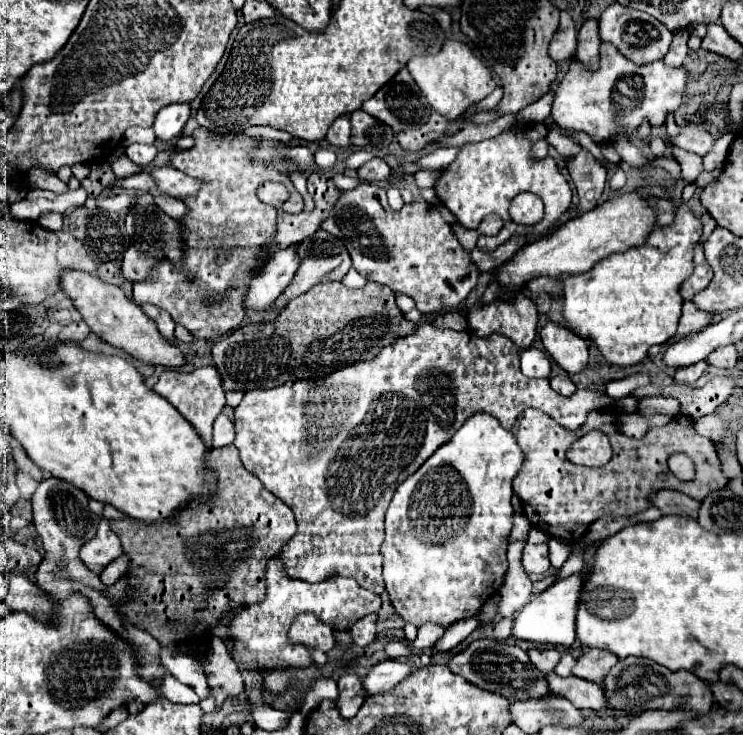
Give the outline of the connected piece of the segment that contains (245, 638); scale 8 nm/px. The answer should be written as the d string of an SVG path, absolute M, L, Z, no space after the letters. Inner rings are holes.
M275 556L267 566L267 598L261 604L253 604L249 608L243 608L241 614L231 622L229 634L233 638L235 656L239 660L247 662L249 666L255 666L253 660L257 660L259 668L305 668L305 666L311 664L309 650L307 648L295 648L287 640L287 630L289 630L289 626L291 626L291 622L295 620L297 614L313 612L333 630L349 630L363 616L367 616L371 612L377 612L379 608L381 608L381 598L377 594L361 588L353 578L335 578L335 580L327 580L327 582L319 582L319 584L309 584L309 582L301 582L301 580L289 580L285 576L285 572L281 570L281 560Z

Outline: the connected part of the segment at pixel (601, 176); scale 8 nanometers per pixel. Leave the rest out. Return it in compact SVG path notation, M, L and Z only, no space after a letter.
M581 150L567 168L577 188L577 196L579 196L577 216L581 216L585 210L589 212L593 206L597 206L601 192L605 188L607 172L587 150Z

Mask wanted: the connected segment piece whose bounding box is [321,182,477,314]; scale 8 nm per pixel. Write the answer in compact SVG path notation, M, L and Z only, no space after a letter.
M361 182L355 190L341 192L337 216L325 220L321 228L347 244L353 268L361 276L411 296L423 314L459 304L477 284L475 262L455 238L451 224L425 200L393 212L385 188Z

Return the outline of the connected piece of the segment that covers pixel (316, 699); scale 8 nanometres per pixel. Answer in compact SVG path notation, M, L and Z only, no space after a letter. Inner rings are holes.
M321 678L321 680L317 680L317 682L313 684L311 692L307 694L307 698L305 698L303 706L301 706L301 714L307 716L311 710L317 708L317 704L319 704L321 700L329 698L329 700L335 702L337 696L339 696L339 692L337 692L337 684L335 684L335 680L331 680L331 678Z

